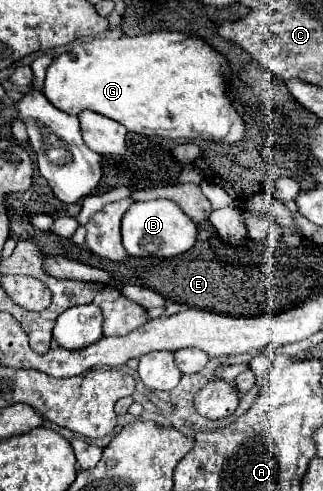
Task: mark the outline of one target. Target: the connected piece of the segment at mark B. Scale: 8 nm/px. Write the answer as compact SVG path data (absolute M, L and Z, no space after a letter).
M144 201L132 203L122 217L122 245L132 257L176 257L186 253L196 243L196 225L174 201Z

